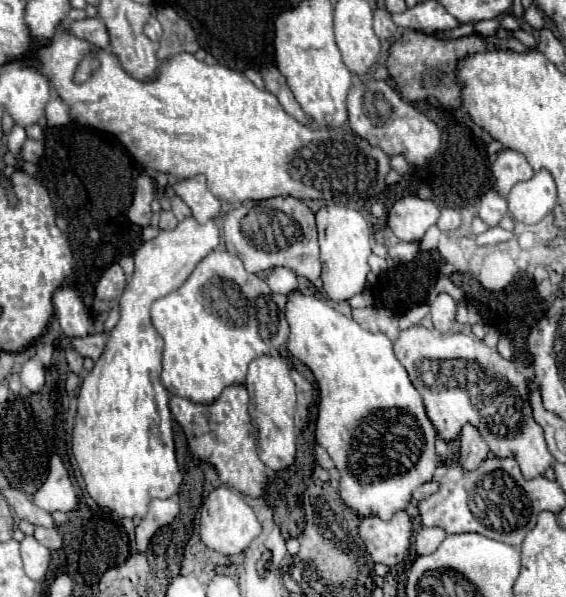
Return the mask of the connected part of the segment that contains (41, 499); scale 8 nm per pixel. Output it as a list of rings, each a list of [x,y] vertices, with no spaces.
[[[53,457],[49,463],[49,477],[41,485],[41,489],[33,495],[33,503],[49,513],[63,511],[69,513],[77,505],[77,495],[67,475],[65,465],[59,457]]]

